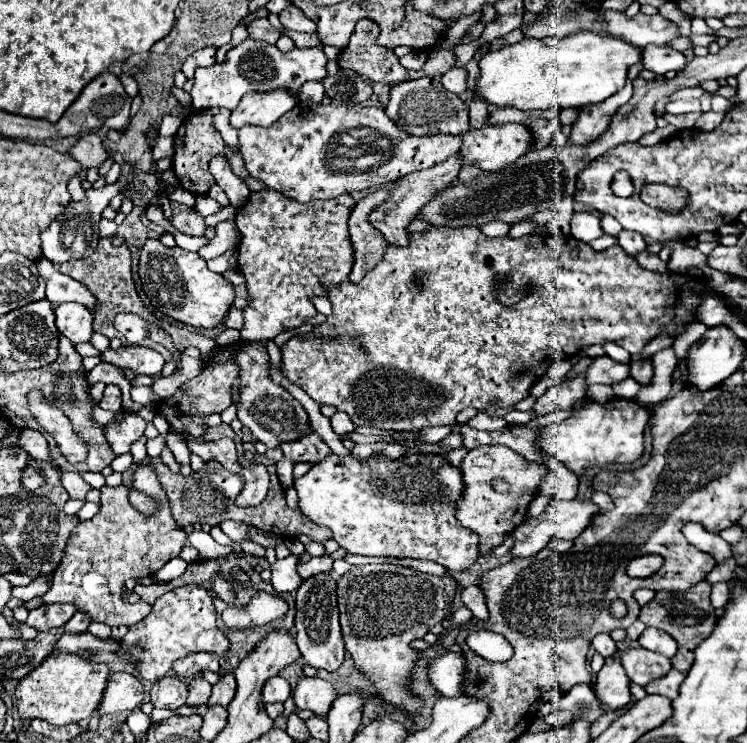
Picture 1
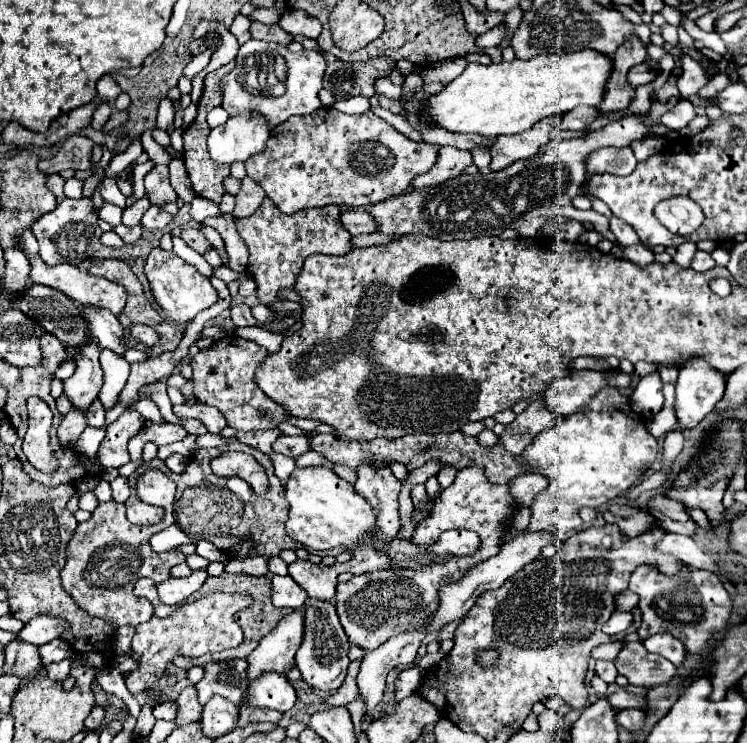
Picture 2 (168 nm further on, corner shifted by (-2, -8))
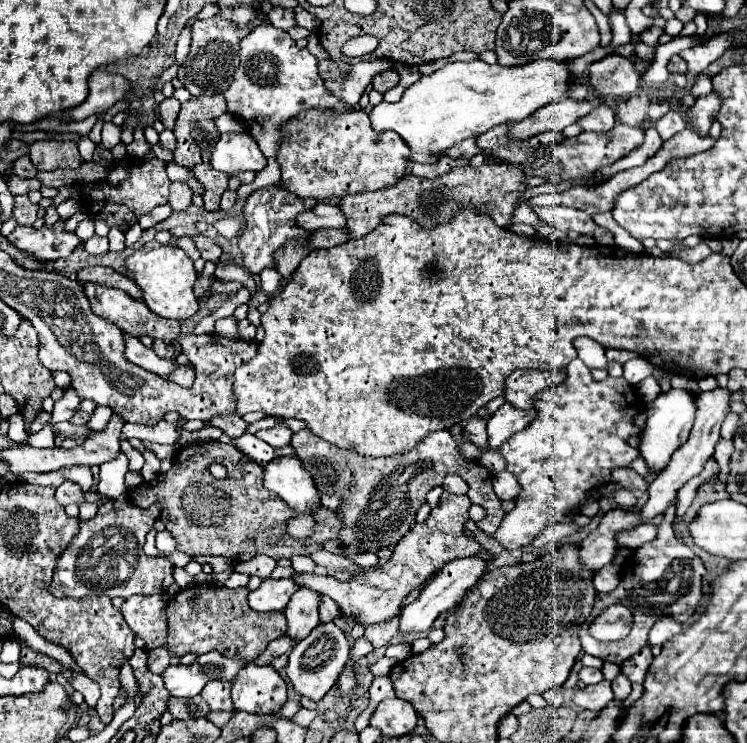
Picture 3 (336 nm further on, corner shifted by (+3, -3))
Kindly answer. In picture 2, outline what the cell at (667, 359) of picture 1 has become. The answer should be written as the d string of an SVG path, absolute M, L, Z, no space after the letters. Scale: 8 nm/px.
M655 371L639 379L631 395L631 409L641 417L651 419L661 411L661 407L663 407L663 379Z

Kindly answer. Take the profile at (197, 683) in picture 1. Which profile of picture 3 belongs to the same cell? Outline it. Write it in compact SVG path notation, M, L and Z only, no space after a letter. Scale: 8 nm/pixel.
M198 694L194 698L170 698L168 700L168 712L176 720L190 720L190 718L202 718L210 710L208 710L208 704Z

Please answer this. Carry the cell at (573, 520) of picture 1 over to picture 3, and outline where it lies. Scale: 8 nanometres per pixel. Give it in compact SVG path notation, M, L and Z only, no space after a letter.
M476 556L448 562L448 566L442 568L442 570L434 576L434 580L424 588L424 592L420 594L420 598L418 598L414 604L410 604L410 606L406 606L406 608L402 610L400 632L410 634L410 632L420 632L420 630L430 630L432 622L438 618L440 612L452 610L452 608L456 608L456 606L464 600L464 596L468 594L468 590L470 590L472 586L476 586L478 580L484 576L486 566L488 566L488 564L486 564L484 560L480 560L480 558L476 558Z

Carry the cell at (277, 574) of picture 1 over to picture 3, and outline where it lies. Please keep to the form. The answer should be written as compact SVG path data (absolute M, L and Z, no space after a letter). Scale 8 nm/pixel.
M290 578L262 580L260 588L248 594L248 606L256 612L284 612L290 596L298 590Z

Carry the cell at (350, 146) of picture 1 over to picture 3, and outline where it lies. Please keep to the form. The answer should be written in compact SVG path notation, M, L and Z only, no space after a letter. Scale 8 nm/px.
M308 110L302 112L282 126L288 133L286 142L278 150L278 164L282 168L280 186L300 198L316 200L338 200L342 194L352 194L358 190L380 190L394 186L398 178L404 176L408 166L406 162L406 144L394 132L376 132L370 126L370 118L364 110L354 110L350 114L336 114L333 110Z

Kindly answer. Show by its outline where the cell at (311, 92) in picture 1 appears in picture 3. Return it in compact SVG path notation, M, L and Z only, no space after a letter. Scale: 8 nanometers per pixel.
M364 60L358 62L350 68L350 72L344 76L344 80L328 80L326 88L340 96L344 102L356 106L364 88L372 82L374 76L390 70L394 66L394 62L390 60Z

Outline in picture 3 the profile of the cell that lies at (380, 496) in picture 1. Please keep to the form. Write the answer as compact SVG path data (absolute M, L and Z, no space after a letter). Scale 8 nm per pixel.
M280 456L270 460L264 466L264 486L300 514L300 518L290 520L290 534L294 534L294 538L308 538L314 530L314 518L310 512L320 508L320 494L314 490L310 474L298 464L298 458Z

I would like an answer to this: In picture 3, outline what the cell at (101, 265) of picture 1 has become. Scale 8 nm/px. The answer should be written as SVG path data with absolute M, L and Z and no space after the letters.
M94 266L88 270L80 270L78 280L80 282L94 282L94 284L108 286L108 288L118 288L118 290L128 292L130 296L136 296L136 300L140 300L138 286L134 286L134 282L130 282L130 278L126 278L124 274L120 274L118 270L112 270L112 268Z

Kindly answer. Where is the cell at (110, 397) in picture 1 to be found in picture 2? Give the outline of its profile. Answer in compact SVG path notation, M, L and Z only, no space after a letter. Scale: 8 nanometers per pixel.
M95 399L95 403L91 403L89 411L87 411L87 423L91 427L103 427L105 425L105 407L99 399Z

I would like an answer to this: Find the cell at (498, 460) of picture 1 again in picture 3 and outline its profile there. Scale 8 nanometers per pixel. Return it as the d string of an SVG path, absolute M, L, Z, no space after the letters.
M444 492L440 498L440 504L432 508L432 514L426 522L416 524L402 542L392 552L392 558L374 568L356 574L350 582L340 582L330 576L316 576L316 574L294 574L292 580L298 586L306 586L310 590L316 590L324 596L330 596L342 614L354 616L364 626L378 624L384 620L390 620L398 614L402 600L418 586L422 586L438 568L442 568L446 562L452 562L456 558L464 556L476 556L480 552L480 544L472 538L464 536L464 522L468 520L468 508L470 508L468 496L456 496L450 492Z

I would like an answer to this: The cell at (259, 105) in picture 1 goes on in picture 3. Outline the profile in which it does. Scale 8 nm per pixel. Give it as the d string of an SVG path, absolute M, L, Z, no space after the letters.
M248 132L222 134L218 144L214 146L210 162L214 170L224 172L228 176L234 176L244 170L260 172L266 166L266 158L262 158L258 144Z

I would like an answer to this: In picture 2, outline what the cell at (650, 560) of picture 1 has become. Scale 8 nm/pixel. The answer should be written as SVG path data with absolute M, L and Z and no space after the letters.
M637 567L631 575L629 589L639 595L639 609L643 613L643 623L639 627L639 637L645 639L655 633L671 633L681 639L689 655L703 655L715 633L725 629L731 615L731 599L723 581L701 569L687 569L683 575L671 579L651 567Z

